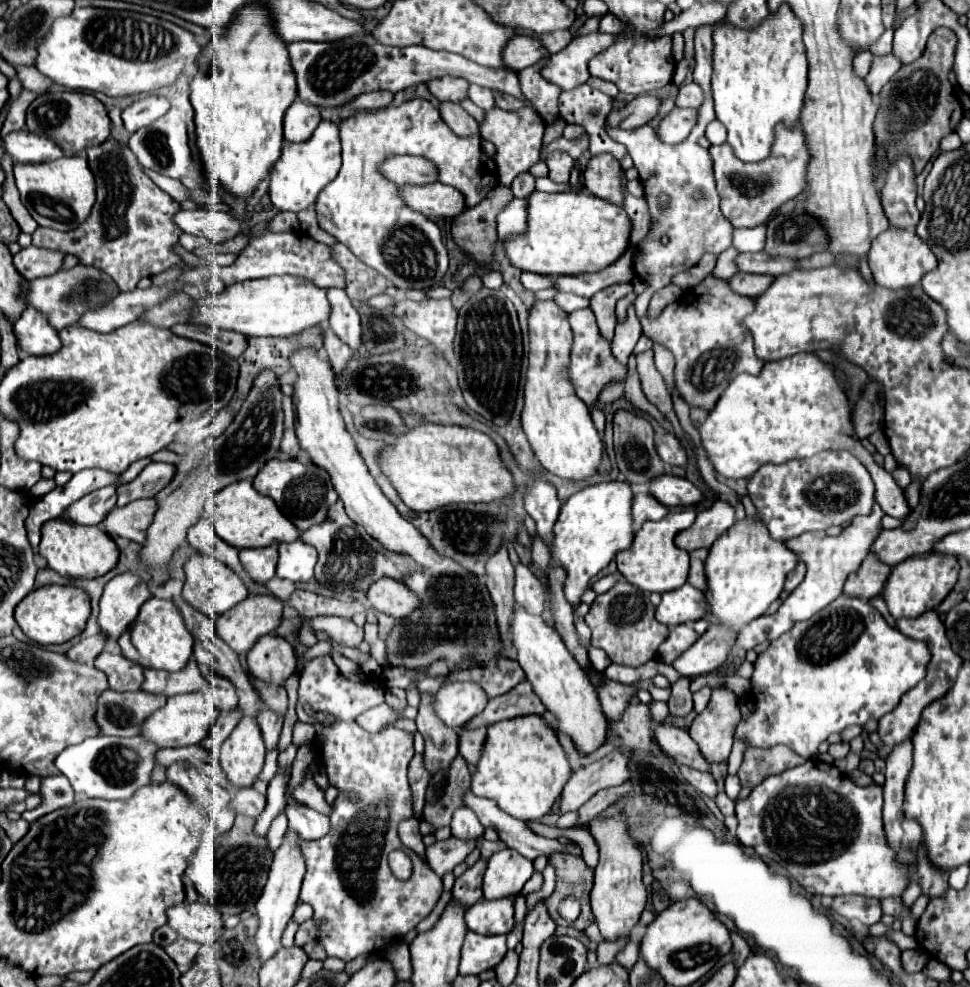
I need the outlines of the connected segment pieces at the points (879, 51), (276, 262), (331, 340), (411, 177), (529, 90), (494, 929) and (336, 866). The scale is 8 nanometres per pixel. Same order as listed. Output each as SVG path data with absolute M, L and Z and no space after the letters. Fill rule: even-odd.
M888 28L884 36L874 44L874 48L870 50L874 56L886 56L892 52L892 32L894 36L894 29Z
M268 222L254 226L250 230L250 234L252 234L252 240L238 254L238 260L232 266L222 266L218 270L218 278L226 286L244 282L244 280L254 280L254 278L292 274L292 276L302 276L306 280L312 280L320 288L330 288L330 286L346 288L346 274L344 274L342 266L334 260L330 246L320 244L302 232L282 232L282 234L270 232Z
M324 330L324 350L328 354L334 374L336 376L342 374L344 368L348 366L348 362L352 360L352 350L346 344L342 344L342 340L338 340L338 336L330 330Z
M396 156L382 164L382 172L398 186L432 184L438 180L436 164L422 156Z
M544 58L540 64L532 66L532 68L524 68L518 78L520 78L520 90L524 94L524 98L538 110L538 114L552 124L556 120L558 112L558 96L560 96L560 88L554 88L554 84L548 84L542 76L540 76L540 68L544 66L548 58Z
M510 898L482 900L467 908L464 919L468 930L476 934L508 934L514 928L514 904Z
M318 656L304 666L300 674L300 688L298 688L298 704L296 704L298 720L314 726L316 736L322 740L322 764L324 764L328 782L340 792L332 806L334 808L330 816L332 828L328 836L316 842L300 844L306 858L306 876L302 882L300 900L314 908L316 920L324 920L324 924L320 924L320 934L318 934L320 946L328 952L328 956L338 956L346 962L350 962L352 958L360 954L378 952L392 938L408 934L412 928L416 928L420 920L428 916L428 912L434 908L436 900L440 898L444 890L442 878L436 876L430 870L430 866L426 866L422 858L414 854L410 848L406 848L398 838L398 824L406 818L412 818L412 792L408 786L408 762L414 756L412 734L406 730L394 730L394 728L386 728L386 730L380 730L378 734L372 734L356 724L358 714L384 702L384 694L386 694L384 686L386 684L382 682L382 678L366 676L364 680L350 680L340 674L340 670L330 660L330 656ZM306 702L312 706L312 710L332 712L336 716L334 726L330 728L318 726L318 722L304 712ZM352 792L358 794L358 800L348 798ZM396 848L404 850L412 860L412 876L406 882L394 878L386 860L388 854Z

